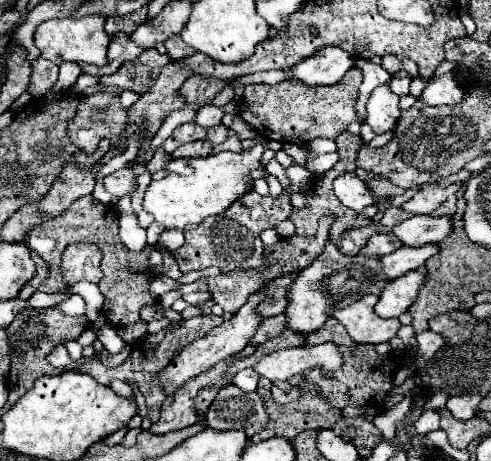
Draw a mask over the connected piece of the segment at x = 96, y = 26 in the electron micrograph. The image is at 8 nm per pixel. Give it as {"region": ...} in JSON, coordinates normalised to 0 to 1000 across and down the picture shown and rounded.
{"region":[[[171,33],[171,37],[134,37],[134,41],[102,41],[73,59],[69,93],[86,111],[86,124],[122,141],[130,132],[151,137],[191,137],[216,141],[216,111],[224,80],[212,67],[212,37],[208,33]]]}

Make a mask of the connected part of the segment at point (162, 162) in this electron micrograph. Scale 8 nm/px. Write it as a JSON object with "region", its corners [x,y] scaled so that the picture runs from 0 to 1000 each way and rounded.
{"region":[[[326,319],[326,323],[318,323],[316,328],[316,345],[310,345],[310,360],[297,360],[299,369],[305,377],[316,375],[322,367],[334,367],[338,358],[342,358],[342,349],[346,349],[350,341],[346,336],[338,336],[334,332],[334,323]]]}

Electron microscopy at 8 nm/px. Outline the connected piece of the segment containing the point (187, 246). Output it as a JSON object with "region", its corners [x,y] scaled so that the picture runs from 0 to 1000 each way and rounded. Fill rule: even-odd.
{"region":[[[517,410],[505,414],[497,427],[477,436],[456,462],[440,471],[424,471],[415,484],[379,501],[379,527],[352,547],[371,592],[444,579],[452,592],[473,592],[481,584],[521,584],[542,579],[542,562],[534,553],[534,523],[530,505],[538,497],[562,492],[570,471],[582,475],[595,458],[591,423],[574,419],[566,427],[534,427]]]}

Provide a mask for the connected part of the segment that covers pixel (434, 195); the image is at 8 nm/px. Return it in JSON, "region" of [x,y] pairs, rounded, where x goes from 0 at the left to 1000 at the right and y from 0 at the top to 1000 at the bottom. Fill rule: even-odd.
{"region":[[[876,397],[876,401],[868,401],[855,419],[847,419],[835,436],[827,436],[827,440],[819,445],[819,453],[831,458],[831,462],[839,462],[839,466],[851,466],[851,462],[876,466],[880,458],[888,458],[888,453],[908,436],[912,423],[929,419],[933,410],[937,410],[937,397],[916,401],[916,406],[908,406],[908,410],[904,410],[904,406],[892,406],[892,401],[884,401],[884,397]]]}

